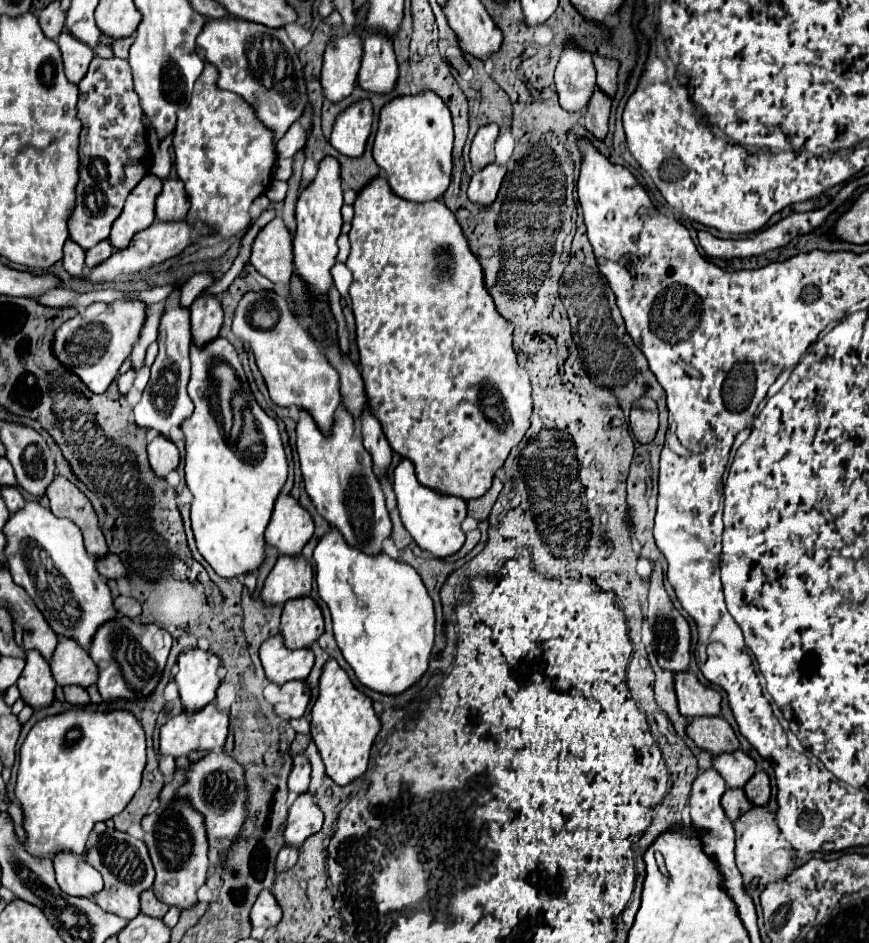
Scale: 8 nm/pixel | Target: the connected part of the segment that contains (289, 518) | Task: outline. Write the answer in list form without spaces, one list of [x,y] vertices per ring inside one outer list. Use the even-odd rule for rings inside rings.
[[[281,494],[265,530],[265,542],[283,556],[297,556],[311,536],[313,520],[309,512],[291,496]]]

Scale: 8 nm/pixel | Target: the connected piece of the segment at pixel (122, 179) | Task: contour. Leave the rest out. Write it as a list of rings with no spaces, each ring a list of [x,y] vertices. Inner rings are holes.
[[[95,56],[85,78],[79,82],[79,184],[75,188],[75,208],[69,216],[71,240],[75,240],[85,250],[109,238],[111,224],[121,214],[125,198],[149,172],[151,152],[145,128],[141,128],[141,114],[143,110],[139,104],[139,96],[133,90],[129,62],[123,58],[105,60]]]

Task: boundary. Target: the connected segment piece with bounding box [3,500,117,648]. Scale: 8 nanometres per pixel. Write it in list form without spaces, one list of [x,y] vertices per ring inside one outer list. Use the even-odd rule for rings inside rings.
[[[27,500],[19,512],[13,512],[5,524],[5,558],[13,580],[27,590],[43,612],[57,636],[75,638],[83,648],[89,646],[97,624],[115,618],[113,598],[107,580],[95,568],[95,558],[85,552],[83,536],[69,518],[57,518],[51,508]]]

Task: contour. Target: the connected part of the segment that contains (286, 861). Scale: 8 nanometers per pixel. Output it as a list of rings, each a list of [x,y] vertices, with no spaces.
[[[285,846],[285,848],[279,852],[277,862],[275,862],[277,874],[279,874],[279,872],[285,872],[285,870],[289,870],[289,868],[293,868],[295,862],[297,862],[297,848],[289,848],[289,846]]]

